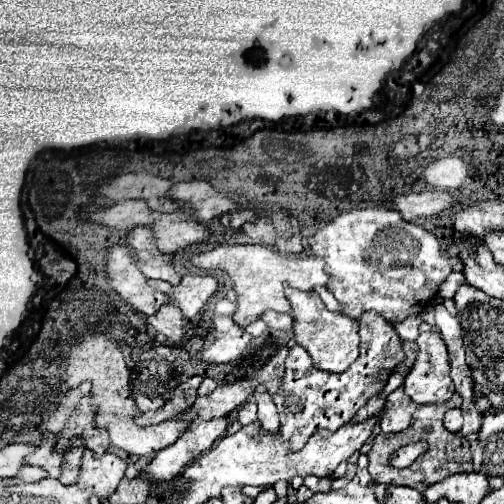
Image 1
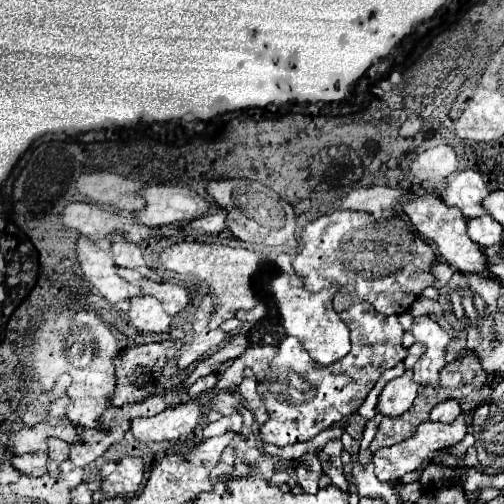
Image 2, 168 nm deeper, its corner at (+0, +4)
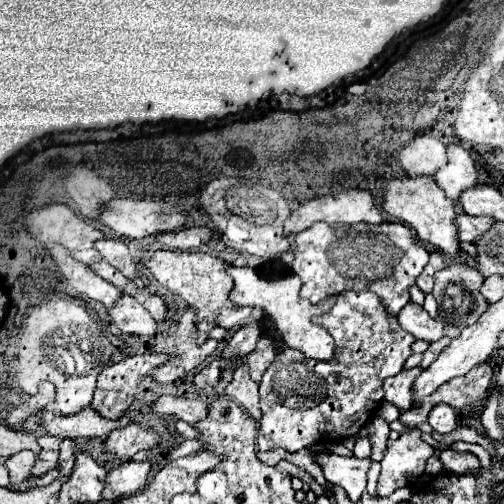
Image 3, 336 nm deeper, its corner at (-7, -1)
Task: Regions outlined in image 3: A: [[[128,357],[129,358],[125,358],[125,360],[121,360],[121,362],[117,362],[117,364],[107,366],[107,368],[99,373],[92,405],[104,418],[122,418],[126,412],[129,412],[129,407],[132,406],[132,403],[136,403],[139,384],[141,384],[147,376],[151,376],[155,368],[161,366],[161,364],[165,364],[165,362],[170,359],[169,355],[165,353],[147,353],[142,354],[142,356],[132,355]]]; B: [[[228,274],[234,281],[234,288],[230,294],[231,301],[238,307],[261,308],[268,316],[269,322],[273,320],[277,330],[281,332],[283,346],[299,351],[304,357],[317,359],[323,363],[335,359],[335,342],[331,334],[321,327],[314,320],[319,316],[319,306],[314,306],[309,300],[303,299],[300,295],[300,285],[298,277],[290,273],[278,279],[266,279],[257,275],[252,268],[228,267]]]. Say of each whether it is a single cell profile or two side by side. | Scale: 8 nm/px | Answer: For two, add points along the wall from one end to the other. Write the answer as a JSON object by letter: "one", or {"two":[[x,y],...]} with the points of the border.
{"A":"one","B":"one"}

